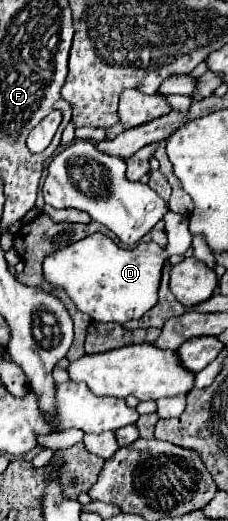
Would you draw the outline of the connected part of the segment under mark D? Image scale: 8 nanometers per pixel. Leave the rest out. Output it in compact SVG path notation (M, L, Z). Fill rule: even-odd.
M168 212L166 222L166 248L154 242L140 242L134 250L120 248L106 234L92 234L84 240L70 244L44 260L44 278L68 292L76 308L88 314L96 322L118 322L124 324L134 318L142 318L152 306L156 306L158 286L166 258L172 254L184 254L192 243L188 228L188 216Z

